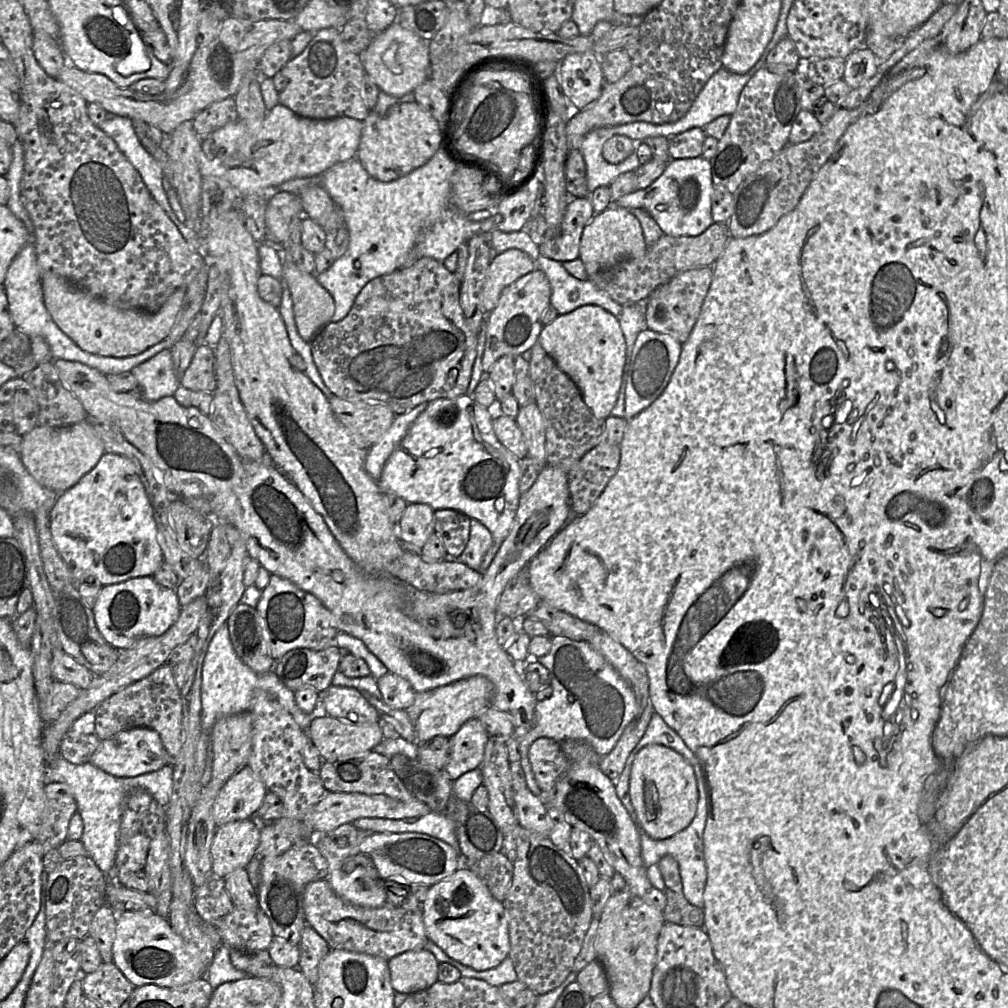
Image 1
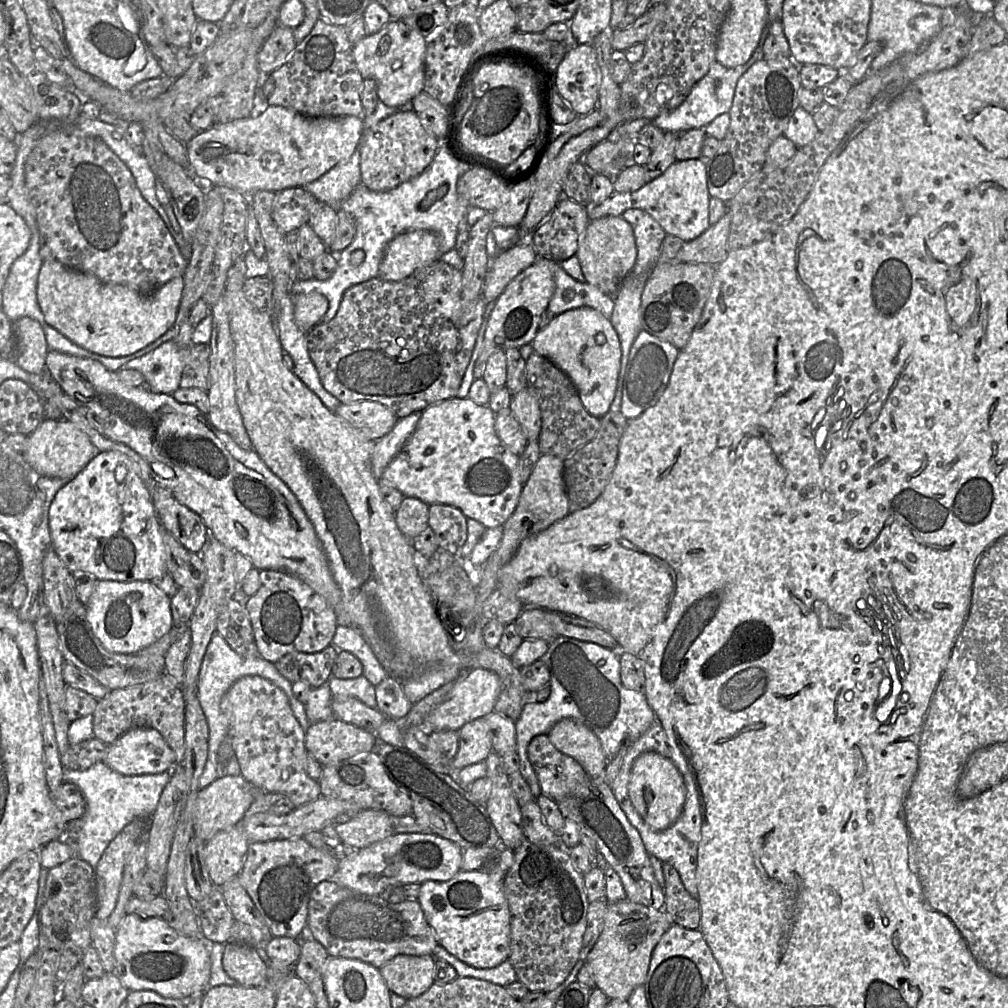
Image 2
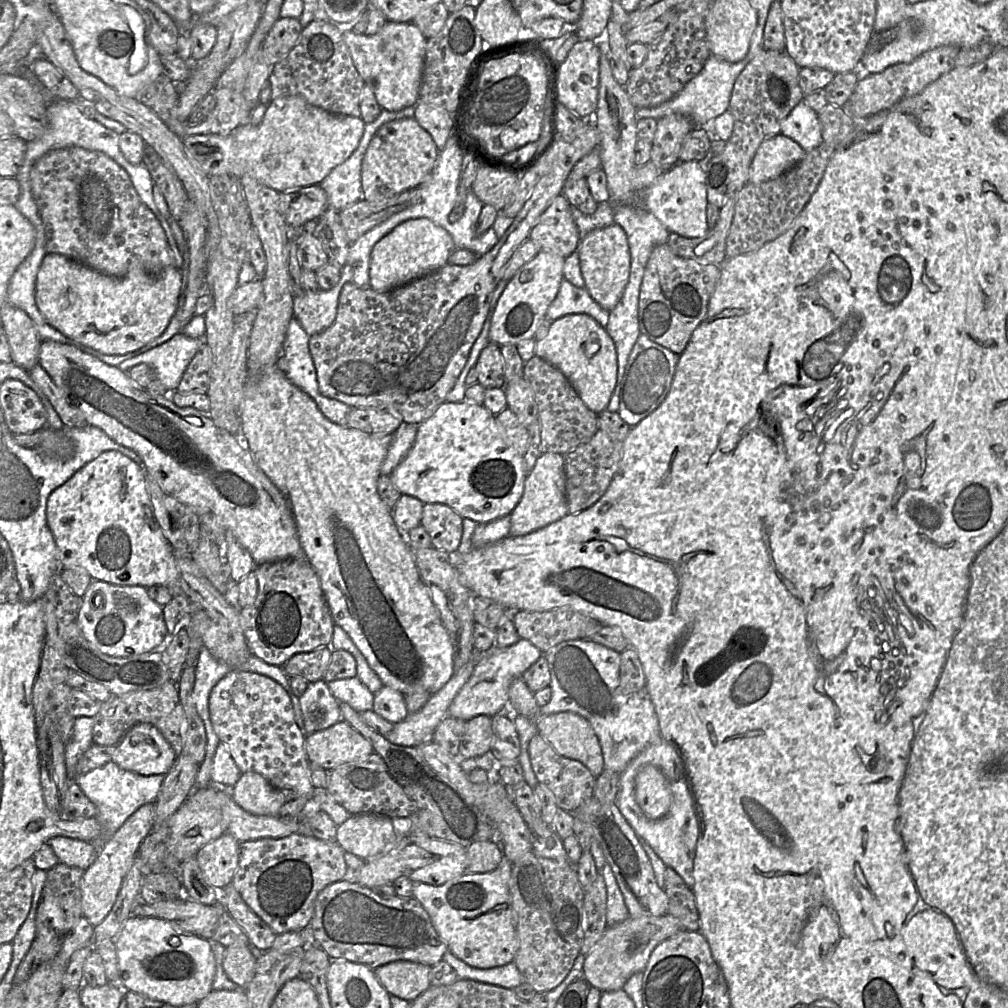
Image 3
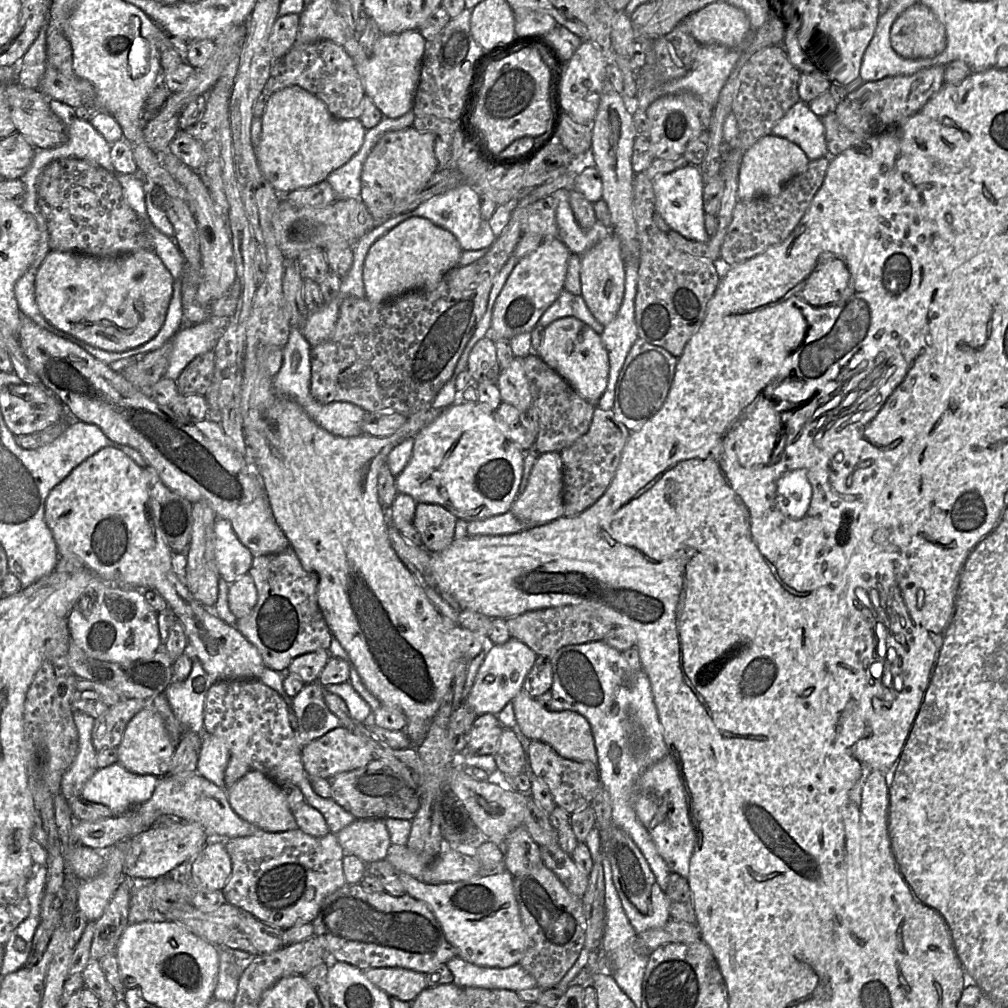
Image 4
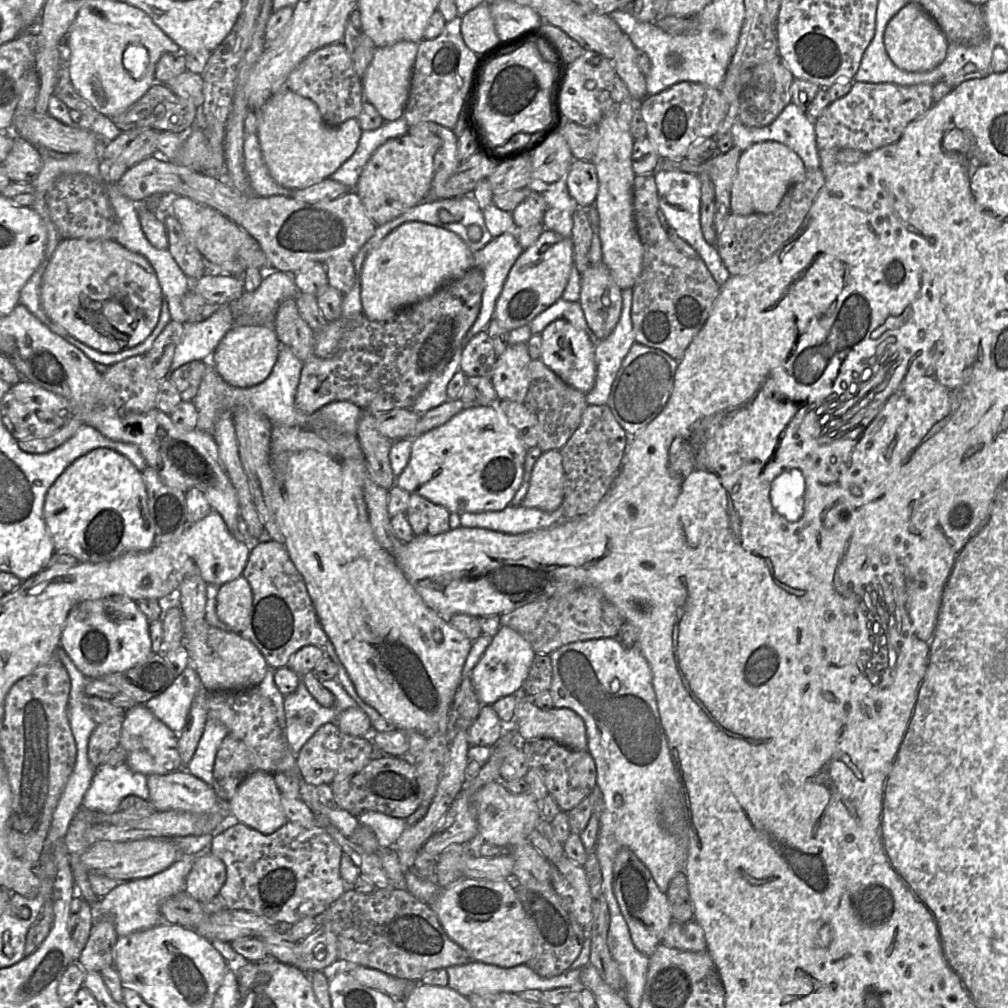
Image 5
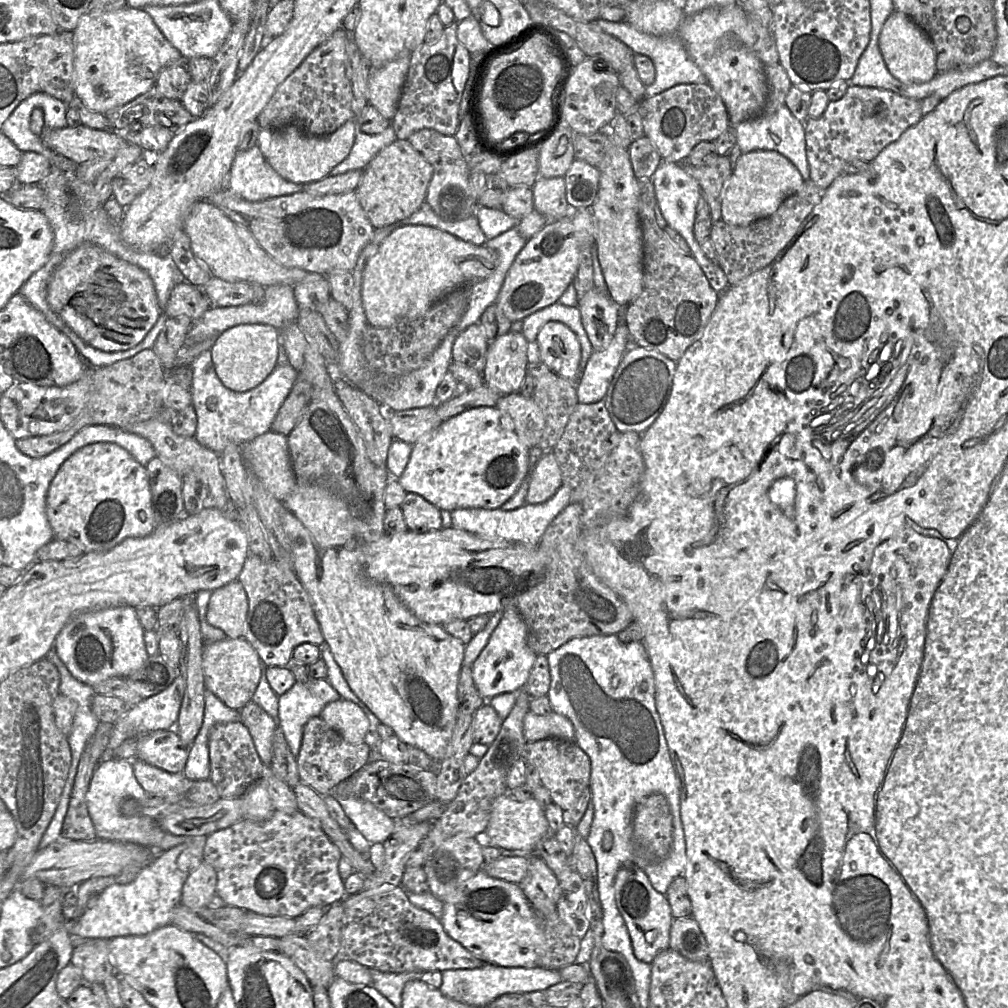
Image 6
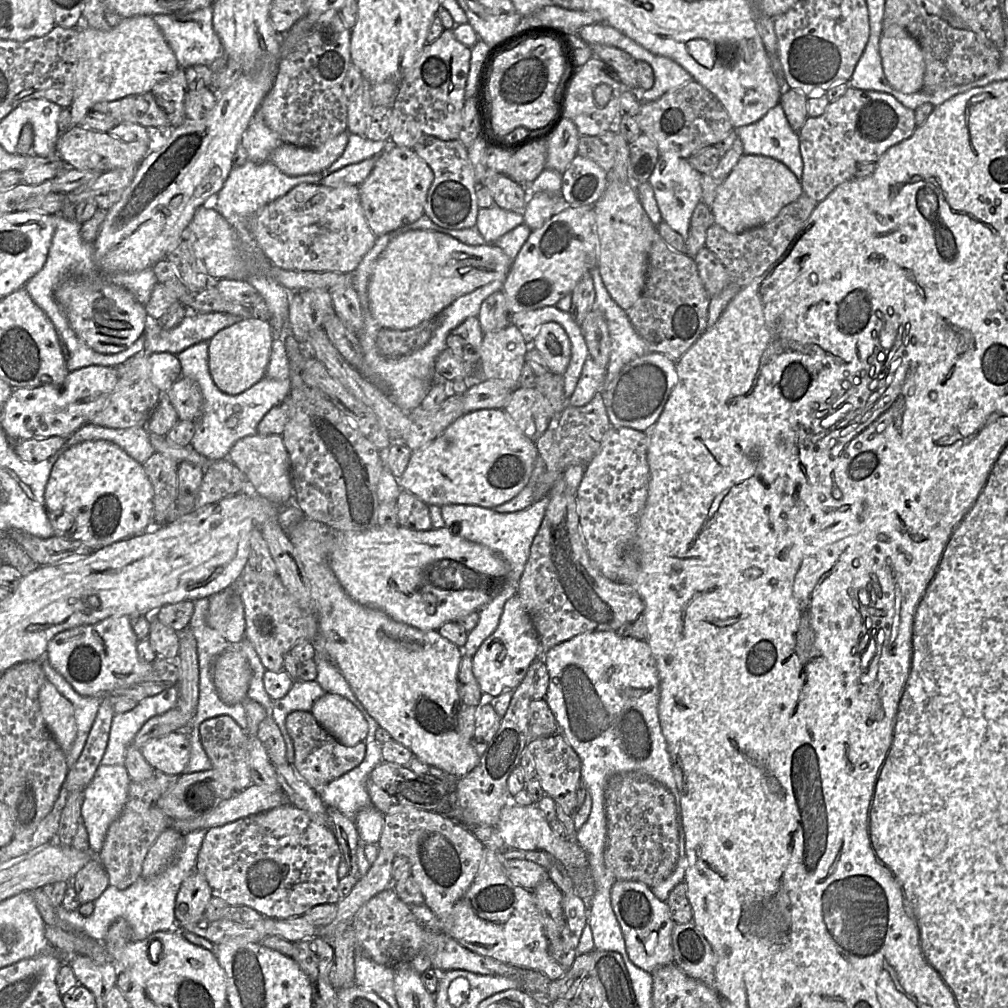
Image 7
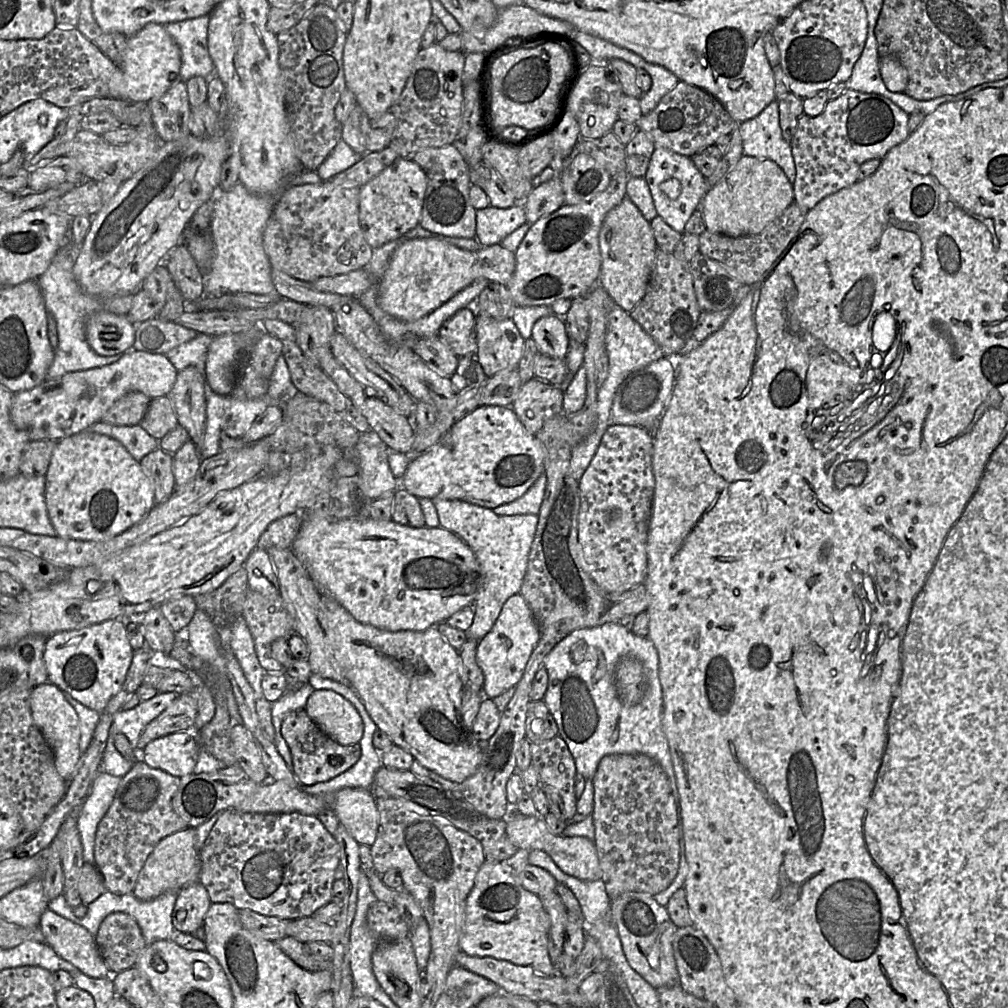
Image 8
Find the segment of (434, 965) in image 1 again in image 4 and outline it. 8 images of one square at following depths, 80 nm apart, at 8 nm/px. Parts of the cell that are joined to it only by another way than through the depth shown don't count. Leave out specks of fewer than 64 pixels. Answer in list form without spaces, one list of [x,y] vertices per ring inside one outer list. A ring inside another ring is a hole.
[[[399,967],[372,968],[363,971],[367,979],[390,998],[411,1003],[426,989],[426,974]]]

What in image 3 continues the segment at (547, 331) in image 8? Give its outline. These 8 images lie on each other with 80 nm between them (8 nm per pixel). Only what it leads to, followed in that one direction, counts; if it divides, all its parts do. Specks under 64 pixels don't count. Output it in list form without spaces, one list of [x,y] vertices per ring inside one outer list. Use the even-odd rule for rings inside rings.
[[[575,313],[554,320],[547,335],[536,341],[535,355],[558,368],[590,410],[598,414],[607,409],[616,383],[617,353],[612,338],[593,317]]]

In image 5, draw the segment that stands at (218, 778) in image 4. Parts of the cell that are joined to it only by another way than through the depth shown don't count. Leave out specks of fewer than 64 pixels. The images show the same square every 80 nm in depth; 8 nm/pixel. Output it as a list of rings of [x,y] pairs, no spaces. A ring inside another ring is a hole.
[[[207,717],[196,751],[184,770],[212,785],[216,753],[228,733],[228,728],[223,723]]]

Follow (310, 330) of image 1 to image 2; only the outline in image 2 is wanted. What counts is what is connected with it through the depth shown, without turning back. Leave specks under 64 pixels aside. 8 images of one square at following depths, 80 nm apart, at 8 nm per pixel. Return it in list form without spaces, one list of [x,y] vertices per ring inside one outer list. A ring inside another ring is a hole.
[[[318,292],[296,295],[294,297],[294,316],[297,326],[307,334],[321,322],[328,305],[328,299]]]

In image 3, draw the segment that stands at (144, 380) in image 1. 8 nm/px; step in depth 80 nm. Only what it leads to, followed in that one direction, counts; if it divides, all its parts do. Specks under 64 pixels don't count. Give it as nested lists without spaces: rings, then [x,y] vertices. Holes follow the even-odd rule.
[[[182,331],[175,334],[171,339],[165,343],[146,351],[143,354],[132,357],[128,360],[123,361],[118,365],[118,368],[127,373],[131,368],[145,363],[151,365],[157,374],[157,379],[169,390],[175,391],[182,379],[182,376],[191,362],[194,355],[205,343],[204,338],[191,338],[184,334]]]

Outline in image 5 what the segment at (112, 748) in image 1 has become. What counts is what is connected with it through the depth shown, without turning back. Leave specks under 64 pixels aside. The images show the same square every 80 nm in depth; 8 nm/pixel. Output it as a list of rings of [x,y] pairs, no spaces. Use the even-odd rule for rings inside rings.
[[[136,704],[126,710],[119,744],[127,753],[125,763],[135,772],[150,775],[184,770],[178,749],[178,734],[157,718],[144,704]]]

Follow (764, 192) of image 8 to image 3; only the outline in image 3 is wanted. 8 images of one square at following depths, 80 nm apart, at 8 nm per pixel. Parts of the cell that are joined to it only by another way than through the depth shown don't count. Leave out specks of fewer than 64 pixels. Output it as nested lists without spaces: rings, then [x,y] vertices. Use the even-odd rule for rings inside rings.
[[[782,134],[765,139],[753,157],[748,182],[757,184],[774,179],[801,161],[805,150]]]

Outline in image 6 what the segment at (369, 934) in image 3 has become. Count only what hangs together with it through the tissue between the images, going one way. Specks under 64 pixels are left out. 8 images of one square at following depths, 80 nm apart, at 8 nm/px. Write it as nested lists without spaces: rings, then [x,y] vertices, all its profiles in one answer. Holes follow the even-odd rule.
[[[401,887],[393,888],[389,891],[377,893],[373,895],[373,893],[367,893],[367,891],[361,891],[358,894],[353,895],[345,895],[342,901],[343,909],[344,909],[344,917],[343,917],[343,928],[341,935],[341,956],[342,959],[351,960],[360,965],[366,966],[370,970],[378,970],[385,973],[407,973],[407,972],[427,972],[427,971],[439,971],[443,972],[446,970],[453,969],[475,969],[482,967],[486,962],[477,958],[473,953],[463,947],[460,943],[453,940],[444,930],[441,922],[434,917],[431,913],[422,910],[416,906],[414,906],[408,899],[406,891]]]

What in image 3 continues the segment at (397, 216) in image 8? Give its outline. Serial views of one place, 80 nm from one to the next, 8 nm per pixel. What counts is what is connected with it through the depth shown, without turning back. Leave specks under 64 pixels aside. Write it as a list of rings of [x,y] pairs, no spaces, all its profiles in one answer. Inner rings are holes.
[[[414,118],[385,123],[371,139],[361,165],[363,199],[382,202],[425,181],[435,167],[439,151],[429,133]]]

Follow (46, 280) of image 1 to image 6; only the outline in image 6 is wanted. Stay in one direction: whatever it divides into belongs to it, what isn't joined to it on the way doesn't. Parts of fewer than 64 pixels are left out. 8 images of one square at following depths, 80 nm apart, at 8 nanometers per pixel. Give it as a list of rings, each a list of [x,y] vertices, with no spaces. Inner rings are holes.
[[[83,243],[65,256],[49,282],[47,300],[83,341],[104,352],[136,346],[163,311],[154,283],[145,270],[92,243]]]

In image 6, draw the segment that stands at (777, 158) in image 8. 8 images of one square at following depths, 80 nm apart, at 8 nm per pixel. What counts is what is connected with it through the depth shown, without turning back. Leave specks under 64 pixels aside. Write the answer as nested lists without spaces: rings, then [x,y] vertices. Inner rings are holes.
[[[785,104],[771,115],[758,116],[732,127],[736,129],[736,145],[742,153],[755,150],[777,151],[797,167],[804,180],[810,178],[810,169],[806,156],[805,123],[795,118]]]

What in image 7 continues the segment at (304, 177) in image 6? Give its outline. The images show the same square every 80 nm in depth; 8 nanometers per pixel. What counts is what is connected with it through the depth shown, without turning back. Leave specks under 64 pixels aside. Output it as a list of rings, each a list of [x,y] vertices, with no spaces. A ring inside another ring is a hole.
[[[346,130],[314,149],[282,143],[272,151],[269,162],[288,176],[323,173],[343,154],[349,135]]]

